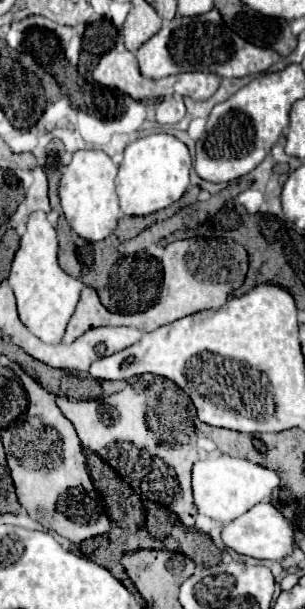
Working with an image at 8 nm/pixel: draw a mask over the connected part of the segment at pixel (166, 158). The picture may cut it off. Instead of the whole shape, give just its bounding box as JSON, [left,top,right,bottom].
[117,133,191,215]

